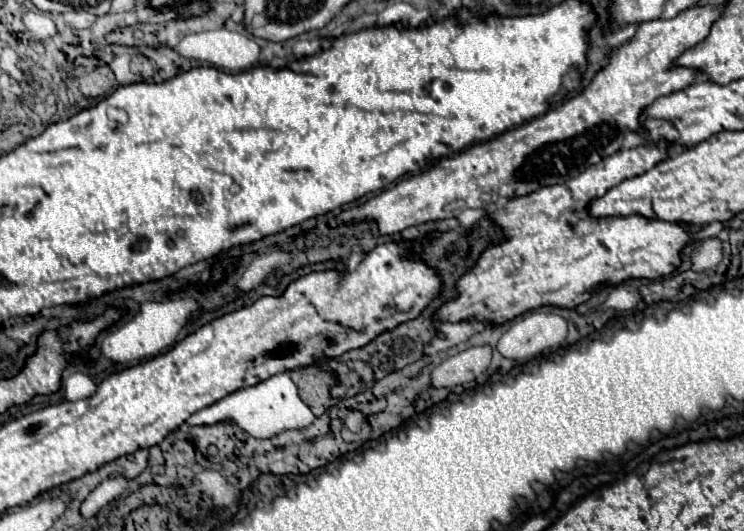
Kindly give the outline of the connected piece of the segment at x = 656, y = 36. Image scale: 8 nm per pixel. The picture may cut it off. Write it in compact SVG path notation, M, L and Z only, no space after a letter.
M726 4L690 6L670 20L640 24L636 36L612 54L608 68L598 72L576 98L570 98L562 106L548 110L518 128L506 130L488 142L476 144L456 156L442 158L428 172L398 182L394 188L384 190L360 208L344 210L330 224L336 226L372 218L378 222L380 234L396 234L408 226L452 218L466 208L478 208L482 196L516 198L542 186L568 182L588 166L618 152L626 132L644 134L646 130L640 124L640 114L656 98L684 90L696 80L698 70L674 66L674 62L682 52L710 34L712 24L724 12L724 6Z

